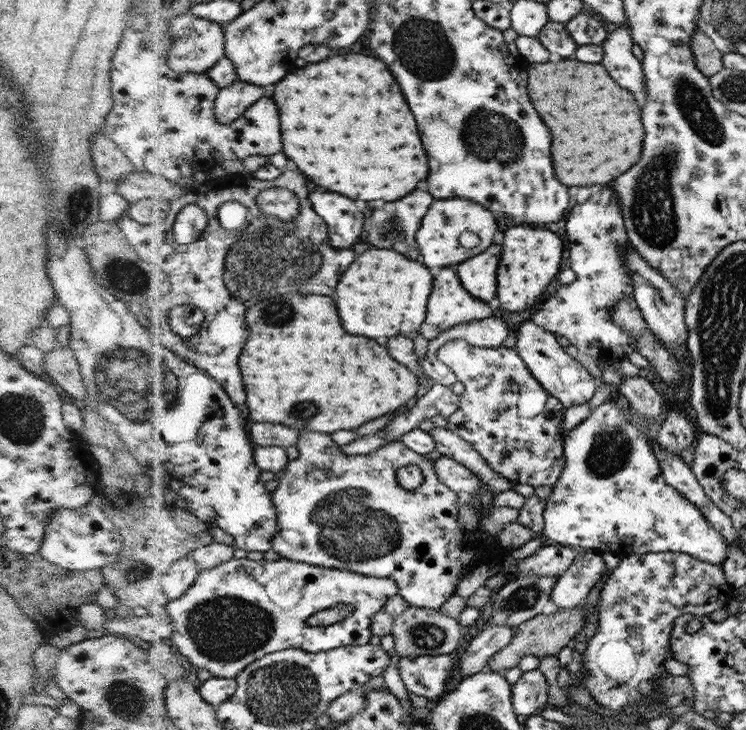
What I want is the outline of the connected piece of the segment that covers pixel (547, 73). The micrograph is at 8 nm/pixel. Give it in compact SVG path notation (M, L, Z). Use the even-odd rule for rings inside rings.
M562 60L558 64L552 62L532 63L527 65L528 74L528 94L532 94L532 102L536 102L536 110L540 110L540 114L544 114L544 122L548 122L548 126L552 126L552 134L556 134L556 146L552 146L552 158L556 158L556 174L560 174L560 182L564 182L564 186L592 186L592 184L606 184L614 178L618 178L620 174L624 174L626 170L630 170L642 152L642 140L644 140L644 126L640 120L640 106L634 100L634 96L620 88L604 70L604 66L600 64L586 64L586 62L578 62L578 60Z

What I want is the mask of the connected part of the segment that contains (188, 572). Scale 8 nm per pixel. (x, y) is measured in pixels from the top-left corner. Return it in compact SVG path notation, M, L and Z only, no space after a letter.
M191 555L174 564L173 568L164 574L158 586L163 589L166 599L173 601L186 596L186 592L190 591L201 574L202 568Z

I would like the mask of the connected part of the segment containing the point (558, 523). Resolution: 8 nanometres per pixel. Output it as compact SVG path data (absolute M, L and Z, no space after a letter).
M604 401L564 437L566 465L562 477L552 487L544 509L542 536L554 544L580 546L597 552L612 561L634 554L678 552L702 559L703 562L723 564L730 553L724 537L704 518L703 511L684 498L663 477L656 452L648 442L650 432L645 416L631 407L625 409L620 401Z

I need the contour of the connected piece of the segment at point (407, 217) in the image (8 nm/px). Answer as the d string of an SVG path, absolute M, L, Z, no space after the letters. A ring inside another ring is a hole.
M414 190L412 194L408 194L408 198L400 198L398 202L388 202L384 208L376 210L372 220L372 230L370 230L370 245L380 249L392 248L398 250L400 254L408 254L408 258L418 258L420 254L414 238L432 200L434 198L428 192Z

